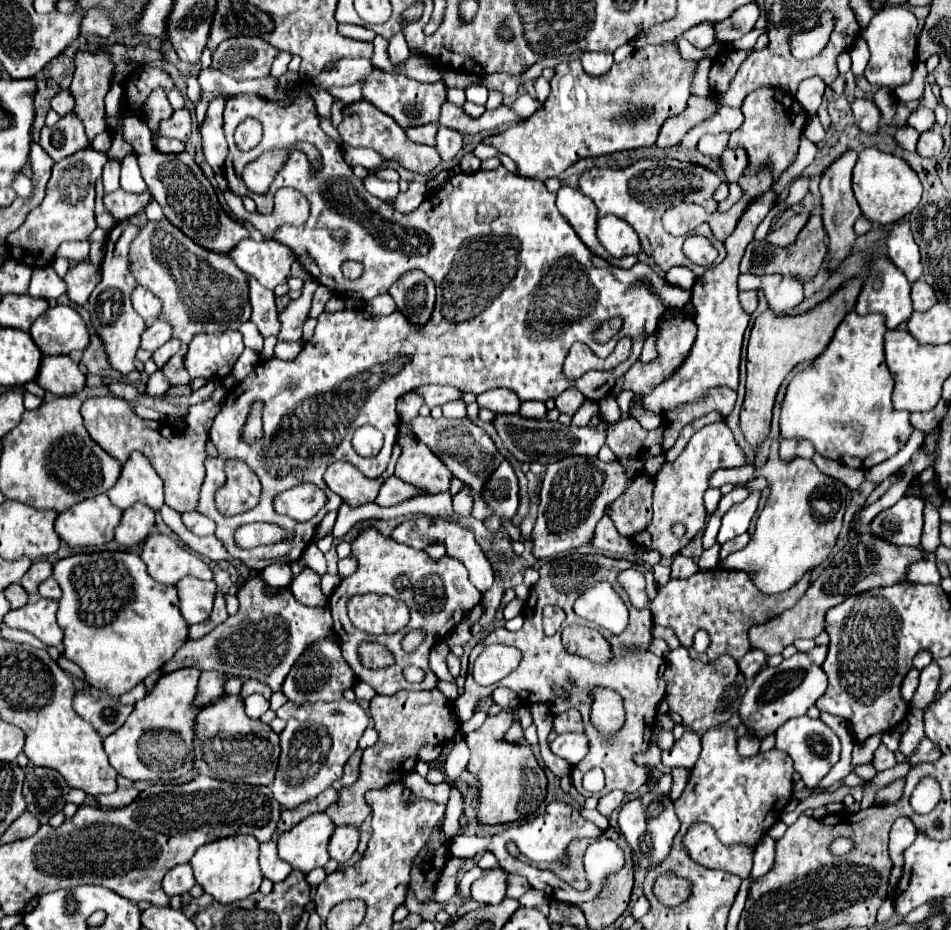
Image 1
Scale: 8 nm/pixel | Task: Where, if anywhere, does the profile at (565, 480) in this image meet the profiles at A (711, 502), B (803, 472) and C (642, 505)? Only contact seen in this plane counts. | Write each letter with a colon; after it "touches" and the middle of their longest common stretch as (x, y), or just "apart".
A: apart
B: apart
C: touches (619, 495)

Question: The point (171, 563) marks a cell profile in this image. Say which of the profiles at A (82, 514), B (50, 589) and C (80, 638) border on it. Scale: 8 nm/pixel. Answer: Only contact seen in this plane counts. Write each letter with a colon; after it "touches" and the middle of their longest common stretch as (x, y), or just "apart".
A: apart
B: apart
C: touches (150, 574)

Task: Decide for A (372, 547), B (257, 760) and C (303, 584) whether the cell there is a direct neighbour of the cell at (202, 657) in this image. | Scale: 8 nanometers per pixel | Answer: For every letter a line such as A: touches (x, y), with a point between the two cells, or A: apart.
A: touches (331, 618)
B: touches (237, 676)
C: touches (303, 603)

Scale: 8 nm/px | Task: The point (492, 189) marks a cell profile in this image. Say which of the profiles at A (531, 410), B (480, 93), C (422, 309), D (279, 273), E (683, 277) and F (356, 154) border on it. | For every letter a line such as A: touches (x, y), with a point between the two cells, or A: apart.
A: touches (533, 399)
B: apart
C: touches (434, 304)
D: touches (288, 247)
E: touches (676, 285)
F: touches (343, 159)

